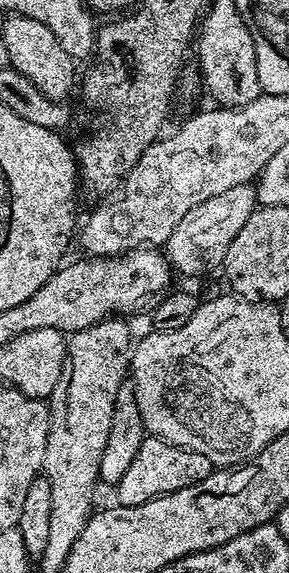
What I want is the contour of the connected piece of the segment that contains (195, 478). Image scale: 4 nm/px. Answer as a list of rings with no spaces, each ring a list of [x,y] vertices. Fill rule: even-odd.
[[[147,435],[146,440],[140,442],[136,459],[128,466],[124,478],[120,478],[116,486],[117,503],[121,506],[140,506],[156,496],[184,490],[184,486],[196,486],[196,482],[204,482],[204,478],[208,478],[215,468],[212,461],[204,458],[204,454],[196,454],[196,450],[181,448],[164,442],[158,436]]]

